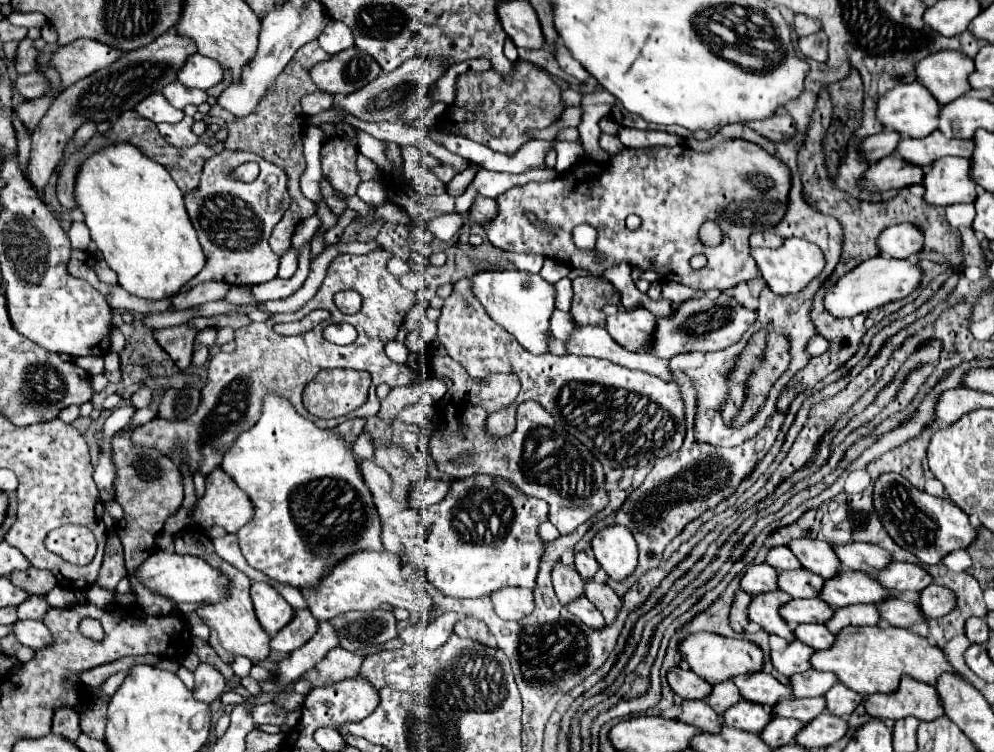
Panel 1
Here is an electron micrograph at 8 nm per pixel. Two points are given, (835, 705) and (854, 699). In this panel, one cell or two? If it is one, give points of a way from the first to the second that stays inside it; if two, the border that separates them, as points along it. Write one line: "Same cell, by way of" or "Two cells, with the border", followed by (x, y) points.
Same cell, by way of (843, 695)

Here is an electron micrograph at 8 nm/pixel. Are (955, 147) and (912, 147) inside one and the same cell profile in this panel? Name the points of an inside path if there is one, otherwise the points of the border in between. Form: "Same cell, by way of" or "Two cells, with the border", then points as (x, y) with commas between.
Same cell, by way of (920, 153)

